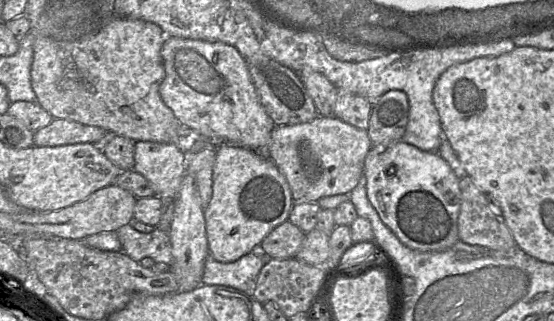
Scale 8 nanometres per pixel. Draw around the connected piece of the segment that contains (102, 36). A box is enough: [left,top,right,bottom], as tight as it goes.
[30,18,180,143]

